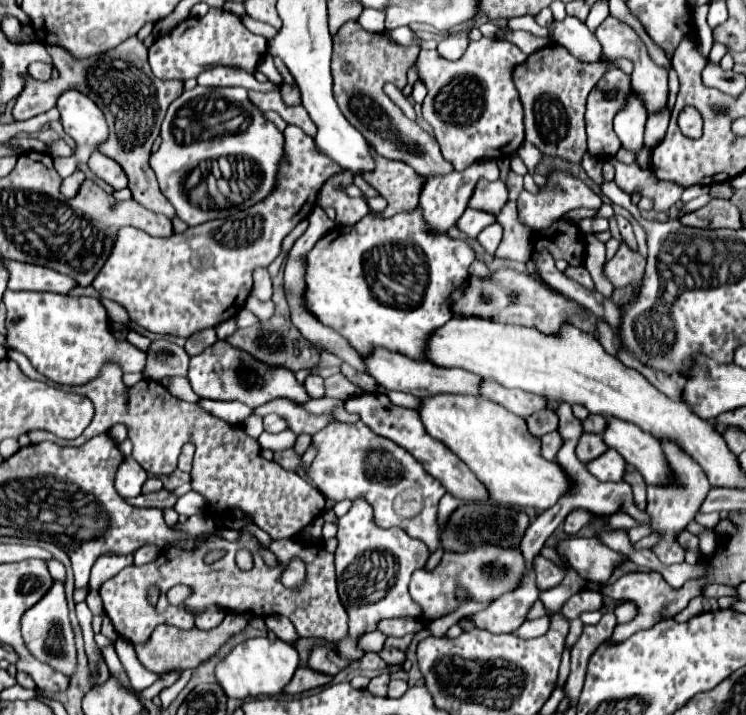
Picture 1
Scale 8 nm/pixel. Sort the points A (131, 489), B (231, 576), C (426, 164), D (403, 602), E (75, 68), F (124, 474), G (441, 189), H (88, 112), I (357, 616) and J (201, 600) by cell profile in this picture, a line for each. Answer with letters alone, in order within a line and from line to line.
A F
B J
C
D I
E
G
H

